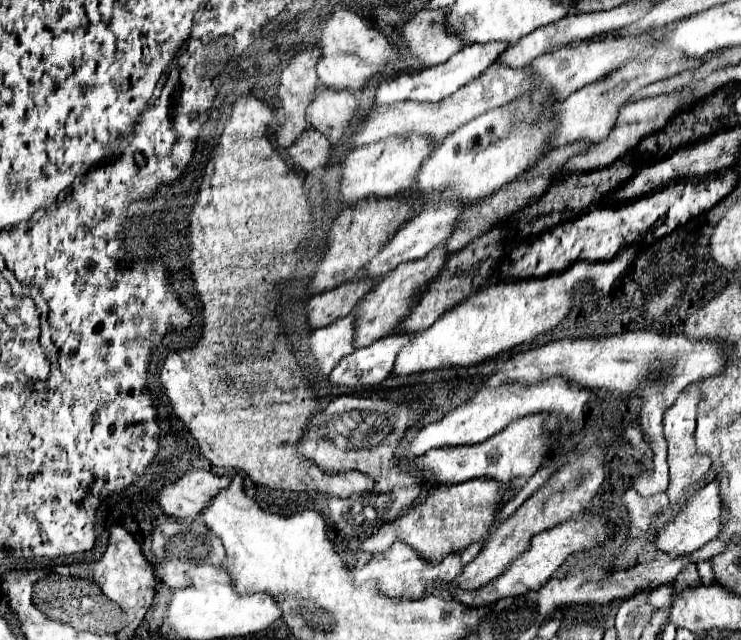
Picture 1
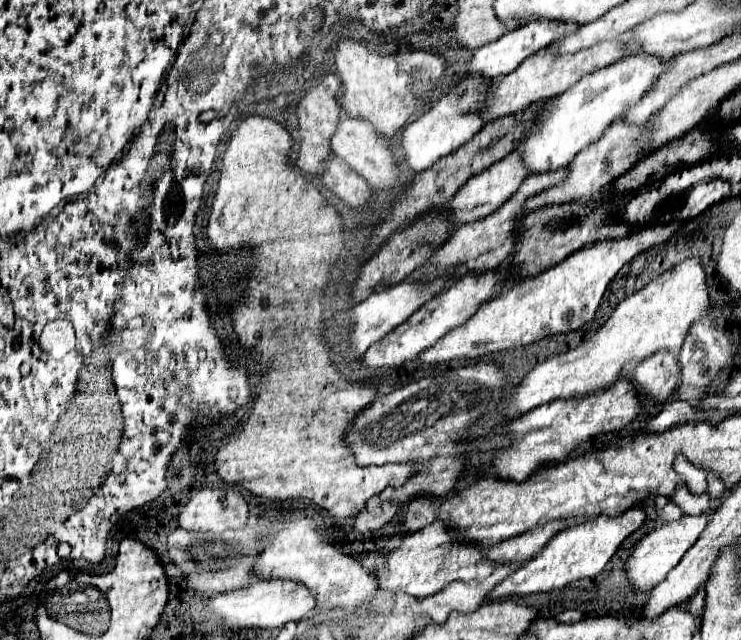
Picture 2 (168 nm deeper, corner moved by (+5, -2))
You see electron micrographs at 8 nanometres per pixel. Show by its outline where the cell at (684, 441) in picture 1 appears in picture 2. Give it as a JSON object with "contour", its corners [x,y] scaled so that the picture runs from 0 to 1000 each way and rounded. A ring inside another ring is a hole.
{"contour":[[[916,714],[908,720],[911,723],[911,736],[924,748],[924,758],[933,770],[938,773],[946,773],[954,767],[954,752],[951,752],[951,736],[938,730],[935,723],[930,723],[924,714]]]}

